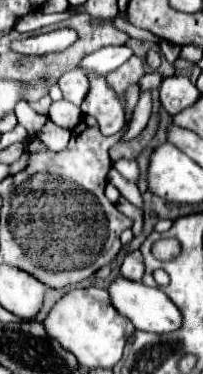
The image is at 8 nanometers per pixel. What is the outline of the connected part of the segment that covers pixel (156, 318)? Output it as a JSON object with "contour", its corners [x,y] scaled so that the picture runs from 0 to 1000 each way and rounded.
{"contour":[[[571,741],[542,762],[532,762],[532,789],[542,789],[542,810],[571,832],[601,832],[611,848],[631,848],[650,858],[650,869],[690,885],[729,885],[729,890],[837,890],[867,885],[897,869],[897,842],[877,832],[877,821],[847,810],[847,799],[778,767],[729,767],[709,757],[680,751],[640,751],[611,741]]]}

